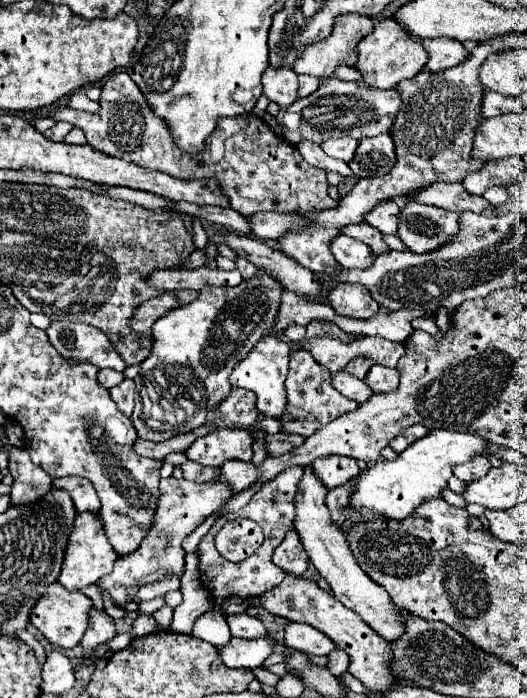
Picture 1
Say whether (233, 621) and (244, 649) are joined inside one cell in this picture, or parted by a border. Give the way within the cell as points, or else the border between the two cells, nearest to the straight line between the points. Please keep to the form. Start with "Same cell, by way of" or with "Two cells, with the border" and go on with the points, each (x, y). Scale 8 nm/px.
Two cells, with the border (231, 637), (246, 640), (259, 640), (261, 637), (269, 637)

